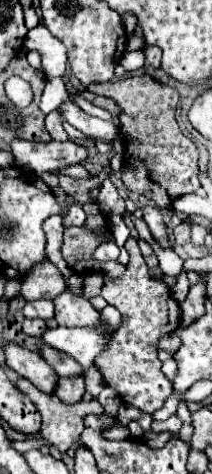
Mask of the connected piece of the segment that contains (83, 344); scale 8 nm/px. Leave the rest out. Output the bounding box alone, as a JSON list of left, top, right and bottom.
[44,305,122,371]

